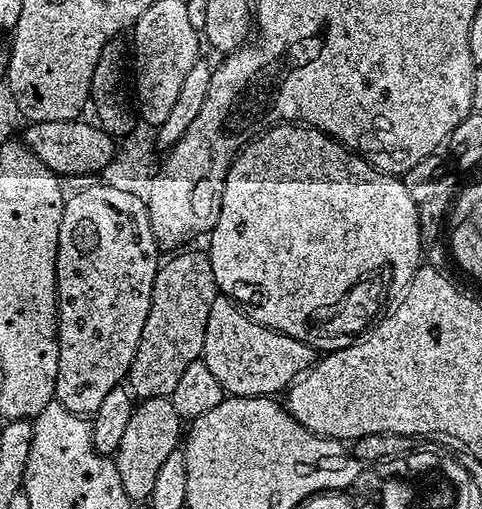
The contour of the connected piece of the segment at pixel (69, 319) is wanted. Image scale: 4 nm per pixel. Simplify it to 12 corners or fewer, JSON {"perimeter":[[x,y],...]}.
{"perimeter":[[67,195],[55,401],[127,379],[152,303],[147,201]]}

